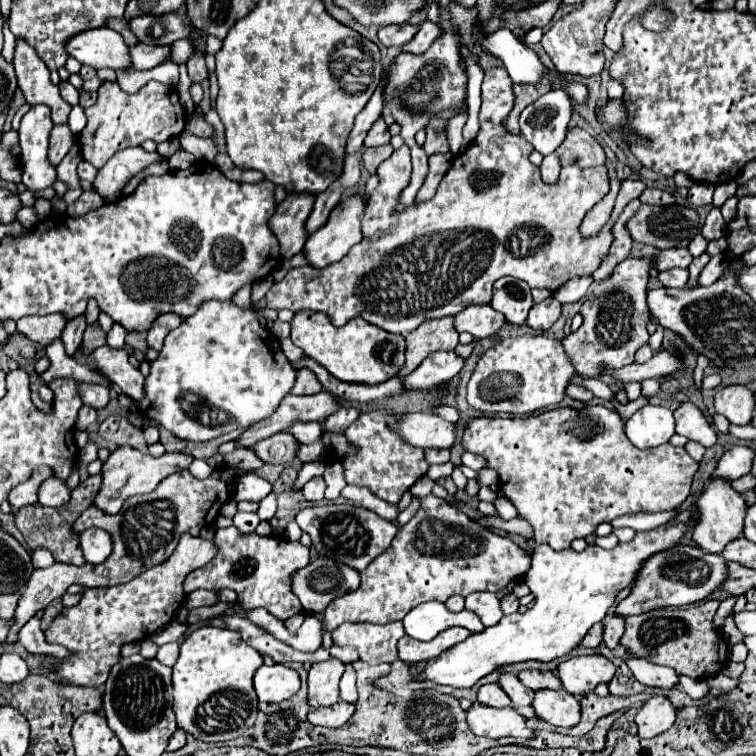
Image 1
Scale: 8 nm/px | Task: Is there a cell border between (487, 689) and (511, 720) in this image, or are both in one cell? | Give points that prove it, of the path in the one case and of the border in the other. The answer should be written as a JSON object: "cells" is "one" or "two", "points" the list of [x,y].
{"cells":"two","points":[[478,702],[481,702],[482,704],[484,704],[484,706],[491,706],[497,709],[512,706]]}

